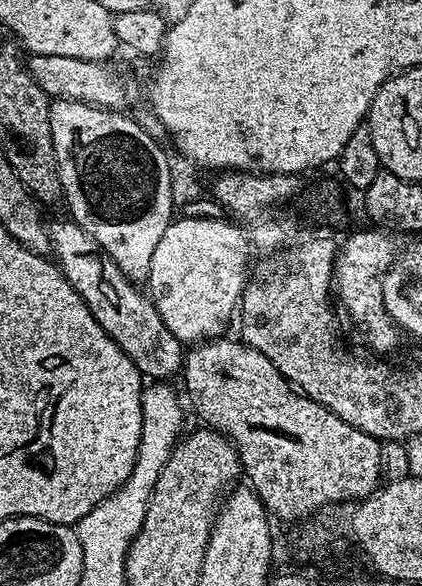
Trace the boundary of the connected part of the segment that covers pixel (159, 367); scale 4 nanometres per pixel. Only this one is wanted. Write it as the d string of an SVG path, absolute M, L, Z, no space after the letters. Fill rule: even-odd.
M73 219L65 220L49 222L52 253L62 274L70 280L74 290L84 299L88 311L92 311L96 323L100 323L100 327L104 327L106 334L118 344L120 351L124 351L124 355L128 355L128 359L132 359L132 363L136 363L143 378L164 382L174 379L170 377L177 378L181 374L184 364L183 343L178 341L176 335L172 335L168 327L164 325L151 298L145 292L142 294L138 290L141 288L135 282L128 280L124 271L120 271L120 267L116 267L114 260L98 246L96 239L92 239L92 235L88 235L88 231L84 231L84 227L80 227Z

